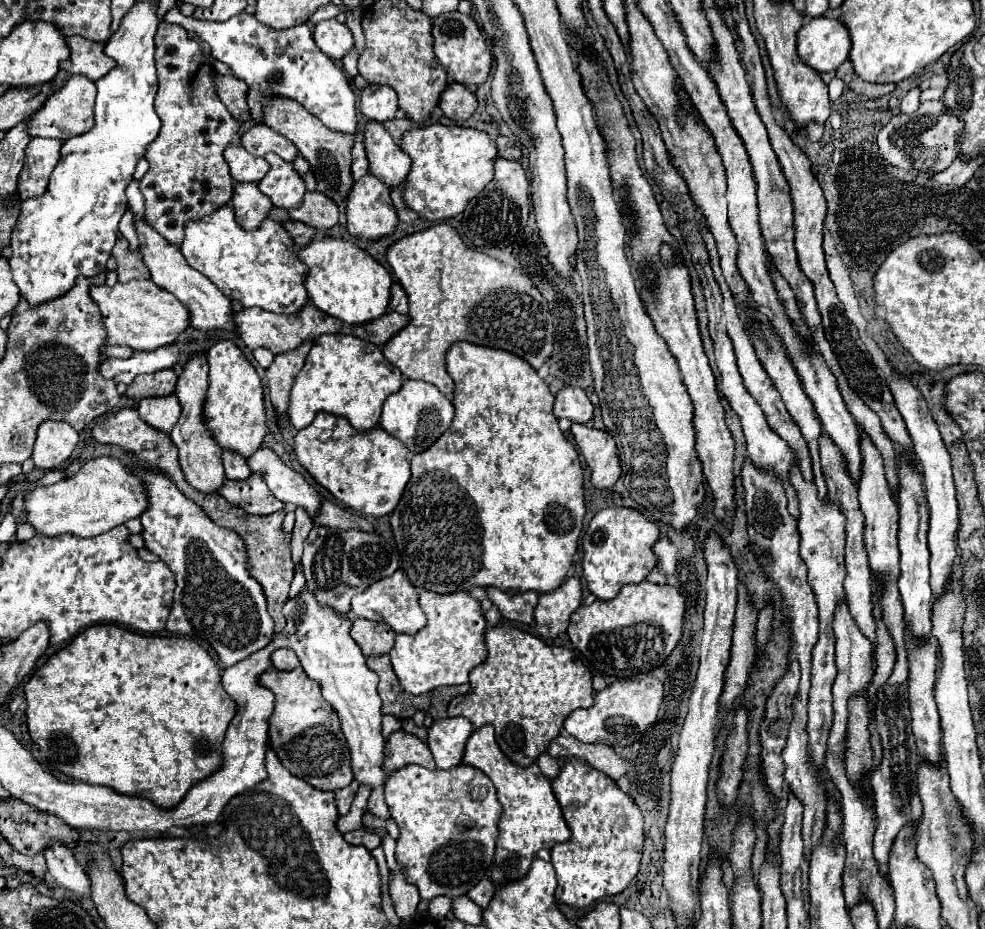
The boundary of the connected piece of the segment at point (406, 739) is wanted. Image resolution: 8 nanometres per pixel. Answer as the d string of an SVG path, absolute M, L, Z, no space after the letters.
M397 730L389 736L385 746L385 772L399 770L407 764L419 764L425 768L435 768L431 750L425 742L421 742L417 736L407 734L405 730Z

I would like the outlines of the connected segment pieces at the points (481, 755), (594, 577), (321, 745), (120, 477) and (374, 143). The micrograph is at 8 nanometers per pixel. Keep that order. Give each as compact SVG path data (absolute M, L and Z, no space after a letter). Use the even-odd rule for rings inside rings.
M481 726L477 728L467 744L465 744L465 764L471 764L485 772L491 782L497 788L497 798L503 806L503 814L499 820L499 838L497 838L497 852L495 852L495 868L493 868L493 884L509 882L521 878L533 860L533 856L541 850L555 846L557 842L569 840L569 828L563 822L563 814L559 808L559 802L555 800L555 794L551 790L551 782L543 776L537 764L531 764L527 768L521 768L513 764L495 742L493 726ZM501 852L505 854L499 854Z
M605 508L599 510L589 522L583 538L583 576L587 580L589 592L597 598L611 600L617 596L621 586L641 582L655 568L657 558L651 546L659 540L659 526L647 520L641 512L633 508Z
M285 648L275 650L271 660L277 670L275 668L267 670L261 676L261 684L275 694L275 710L273 716L269 718L269 740L279 760L285 764L285 768L291 774L305 780L317 790L339 790L349 786L353 780L351 766L349 766L349 748L341 732L339 718L329 716L333 708L323 700L321 686L315 680L307 678L293 650L285 650ZM327 722L331 722L333 726L325 728Z
M95 458L95 460L85 462L75 476L63 478L57 484L51 484L51 486L29 488L25 492L25 500L23 500L25 518L21 522L33 526L35 532L43 534L43 536L59 536L59 534L69 532L69 534L75 534L79 538L93 538L93 536L109 532L111 528L115 528L119 524L125 524L131 518L141 516L145 512L145 508L147 508L145 490L141 486L141 482L133 476L133 472L129 472L119 460Z
M367 122L365 130L365 150L369 156L369 172L385 180L389 186L403 184L405 172L409 172L409 156L393 142L389 132L379 122Z

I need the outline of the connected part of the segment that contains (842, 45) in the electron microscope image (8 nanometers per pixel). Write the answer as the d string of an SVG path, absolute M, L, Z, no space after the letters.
M813 18L797 34L797 54L809 68L821 72L837 70L849 58L851 38L837 18Z

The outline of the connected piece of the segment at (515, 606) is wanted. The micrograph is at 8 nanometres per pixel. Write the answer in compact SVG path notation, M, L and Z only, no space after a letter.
M485 588L489 600L499 608L501 616L513 622L531 624L533 622L533 610L537 606L537 592L525 592L525 594L505 594L497 588Z

